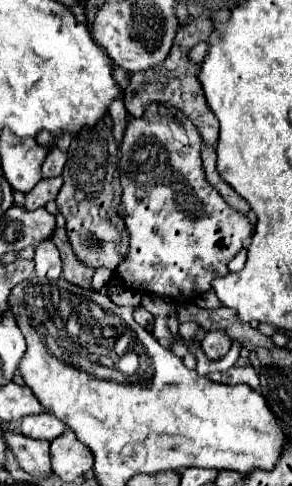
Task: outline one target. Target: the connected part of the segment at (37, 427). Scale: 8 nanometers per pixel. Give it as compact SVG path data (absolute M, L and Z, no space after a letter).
M49 412L27 416L23 418L23 424L21 424L23 436L37 438L37 440L49 440L49 442L55 440L63 430L65 430L65 424L59 422L55 416L51 416Z

